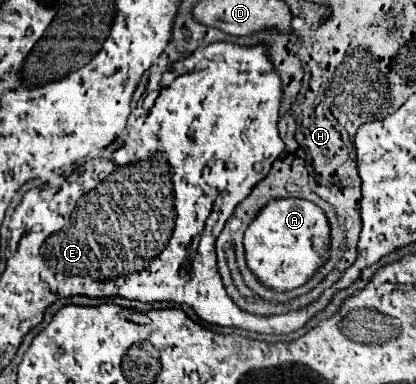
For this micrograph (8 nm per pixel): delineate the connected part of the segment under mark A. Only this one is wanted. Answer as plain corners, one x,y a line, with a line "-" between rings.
277,199
267,203
245,231
245,259
261,285
285,293
305,285
329,259
331,227
325,211
305,199

